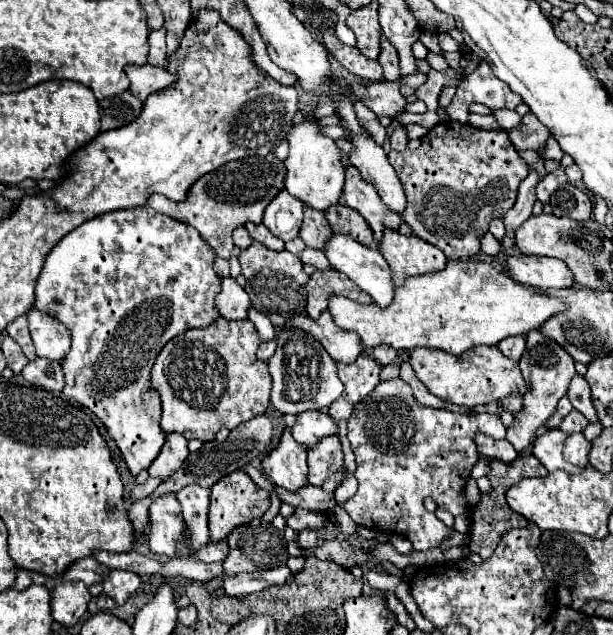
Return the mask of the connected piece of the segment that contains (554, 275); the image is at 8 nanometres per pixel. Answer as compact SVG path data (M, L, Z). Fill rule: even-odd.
M508 255L506 257L506 269L516 283L528 285L534 289L576 287L570 269L552 257Z

